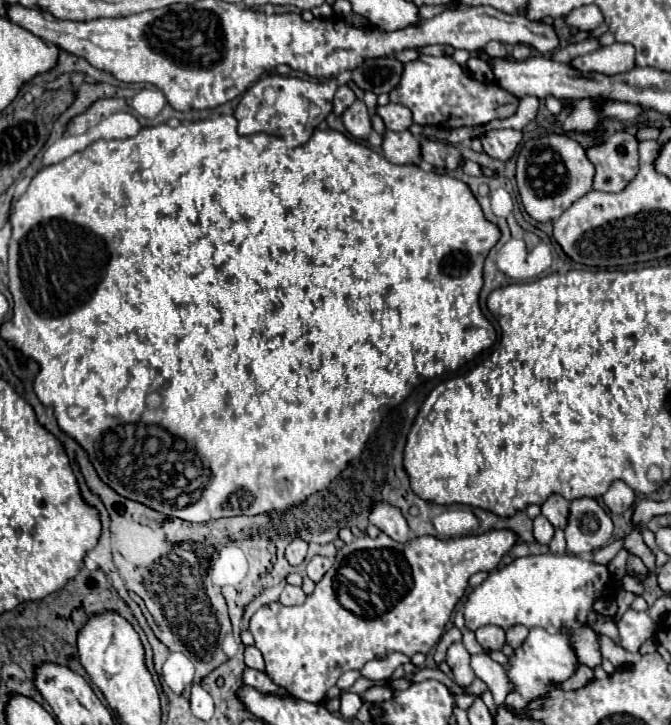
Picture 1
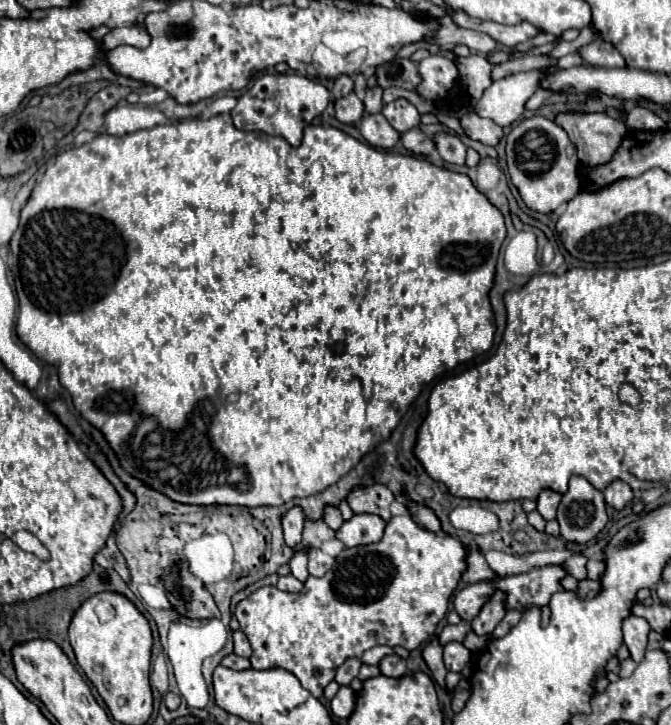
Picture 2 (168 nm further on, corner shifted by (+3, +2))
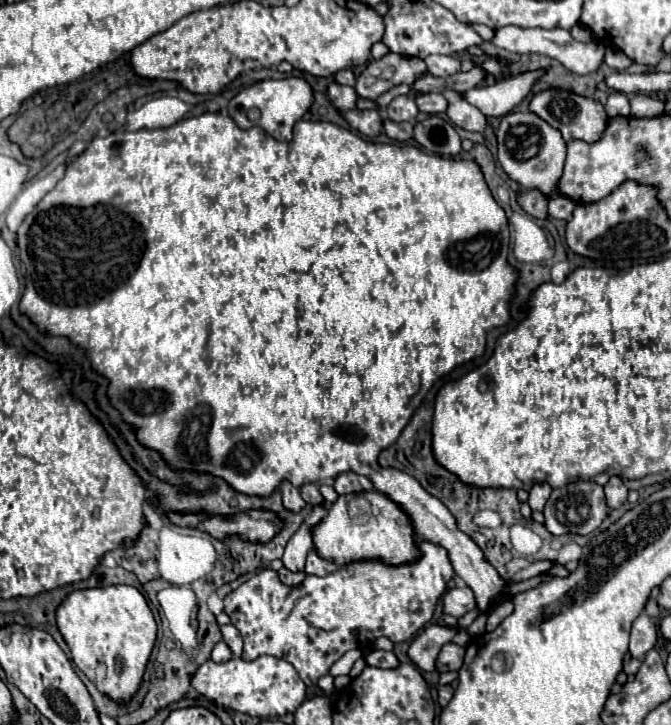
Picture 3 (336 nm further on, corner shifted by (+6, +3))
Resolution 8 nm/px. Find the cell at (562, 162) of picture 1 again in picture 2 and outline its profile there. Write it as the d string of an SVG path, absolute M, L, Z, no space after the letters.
M530 117L516 125L506 137L506 163L510 181L520 191L522 201L528 209L538 213L552 213L562 203L568 203L580 193L580 161L576 145L568 139L566 131L546 117Z

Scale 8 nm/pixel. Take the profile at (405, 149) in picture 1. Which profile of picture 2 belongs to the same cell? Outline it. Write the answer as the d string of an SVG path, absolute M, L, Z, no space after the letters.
M378 113L378 115L364 115L362 121L358 123L358 129L360 129L362 137L370 145L374 145L378 149L392 149L400 141L400 133L384 119L382 113Z

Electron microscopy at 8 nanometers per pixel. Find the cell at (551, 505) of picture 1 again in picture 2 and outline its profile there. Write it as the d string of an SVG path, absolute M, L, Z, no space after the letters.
M550 489L542 491L540 497L538 497L538 501L536 501L536 503L538 503L538 513L540 513L546 521L556 519L556 509L558 509L558 505L560 505L560 499L562 499L562 495L556 493L556 491L550 491Z

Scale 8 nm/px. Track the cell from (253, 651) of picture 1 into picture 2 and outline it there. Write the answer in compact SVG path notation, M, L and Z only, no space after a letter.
M234 631L234 653L240 657L246 657L246 659L252 655L252 647L242 631Z

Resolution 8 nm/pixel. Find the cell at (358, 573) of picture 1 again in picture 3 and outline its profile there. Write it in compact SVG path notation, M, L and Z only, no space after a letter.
M419 540L419 548L423 556L413 564L387 566L377 560L351 562L323 578L307 576L295 588L285 586L279 580L279 574L271 568L257 572L253 578L249 578L237 590L229 592L223 598L225 614L231 618L231 624L241 632L245 642L241 658L245 658L247 662L263 654L283 658L297 668L301 680L307 686L313 686L323 674L329 672L331 664L337 662L347 650L369 648L371 642L377 640L379 636L387 636L391 642L411 640L411 636L415 636L419 628L423 628L431 620L439 598L447 590L447 582L455 576L445 548L427 540Z

